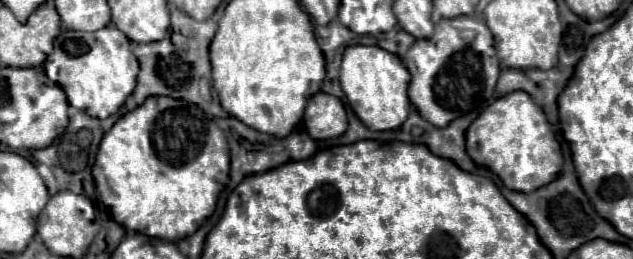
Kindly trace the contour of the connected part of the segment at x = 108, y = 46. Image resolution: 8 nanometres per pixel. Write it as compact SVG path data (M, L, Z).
M106 25L94 33L62 31L54 41L54 51L48 55L44 69L48 79L64 89L72 107L90 117L106 119L116 113L134 91L138 59L130 51L130 39L114 25Z

